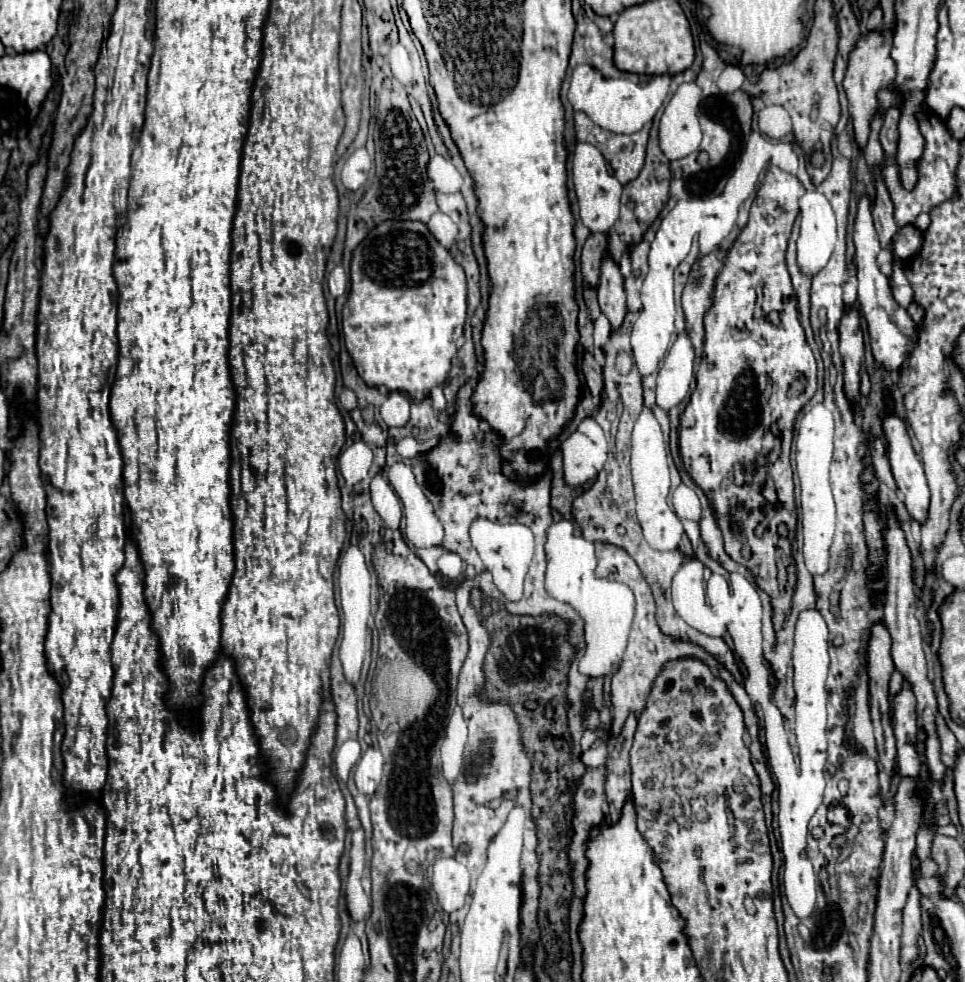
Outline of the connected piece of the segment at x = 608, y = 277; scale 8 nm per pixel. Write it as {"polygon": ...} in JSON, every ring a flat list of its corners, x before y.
{"polygon":[[605,254,601,262,601,276,599,276,599,306,601,312,609,318,611,330,617,330,627,314,625,304,625,290,623,290,623,276,619,272,619,266,611,260,609,254]]}

